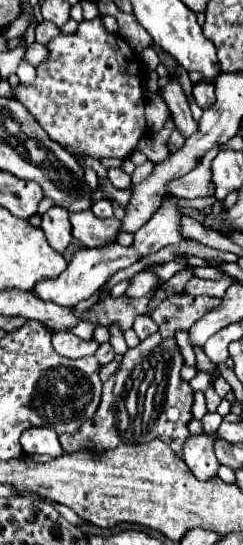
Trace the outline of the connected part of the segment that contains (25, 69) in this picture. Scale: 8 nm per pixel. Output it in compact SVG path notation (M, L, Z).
M20 62L20 66L18 66L18 78L20 78L20 82L22 84L32 84L34 80L36 80L36 68L34 66L30 66L30 64L26 64L26 62Z

